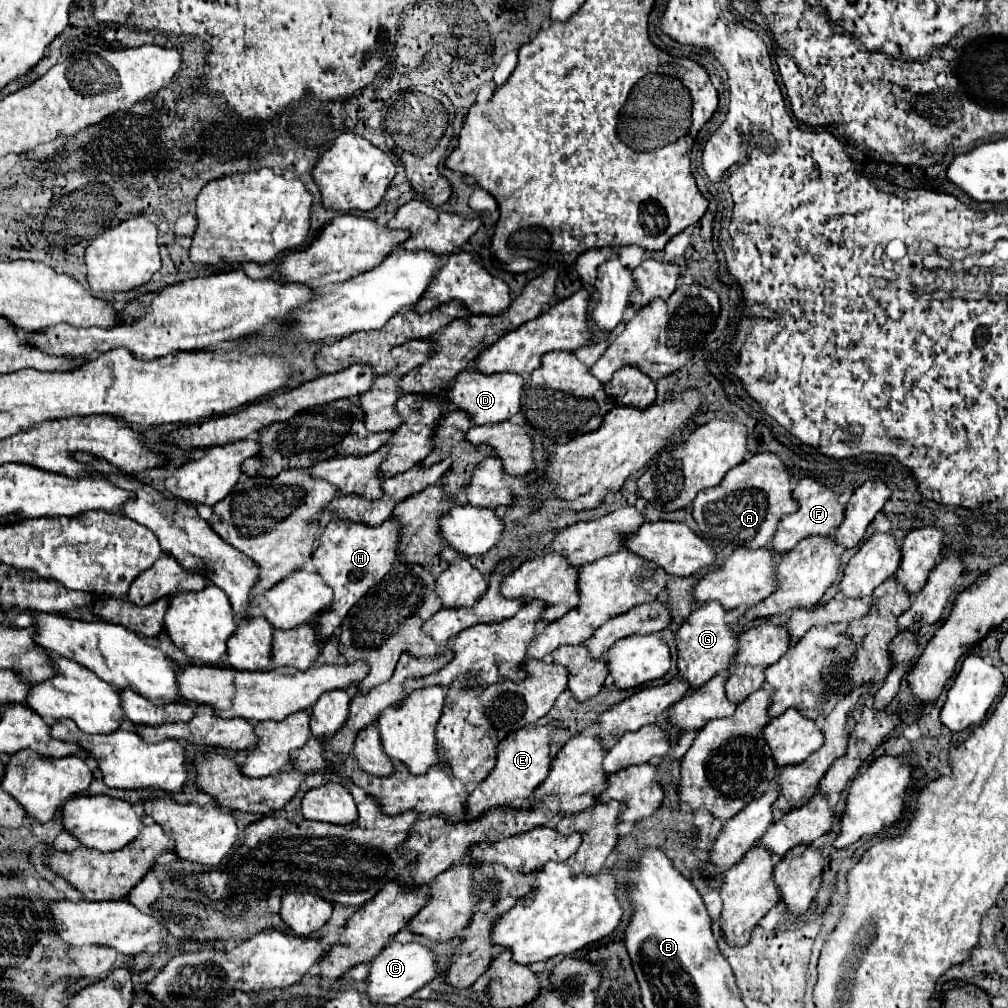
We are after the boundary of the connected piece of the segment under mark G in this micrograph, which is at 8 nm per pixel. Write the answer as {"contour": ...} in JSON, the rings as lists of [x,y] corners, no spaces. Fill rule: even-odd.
{"contour":[[[710,601],[704,607],[690,613],[690,617],[680,625],[676,633],[676,649],[678,649],[678,675],[690,685],[690,689],[702,687],[702,683],[710,681],[720,671],[730,667],[730,661],[736,653],[738,635],[730,631],[726,625],[726,609],[718,601]]]}

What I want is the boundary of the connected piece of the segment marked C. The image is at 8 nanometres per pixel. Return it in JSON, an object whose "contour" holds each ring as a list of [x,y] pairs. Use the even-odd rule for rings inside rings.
{"contour":[[[390,941],[372,961],[370,961],[370,975],[368,975],[368,989],[366,995],[370,1003],[374,1005],[398,1005],[406,997],[410,997],[414,991],[430,983],[442,967],[436,965],[436,955],[428,949],[422,947],[420,943],[398,943]]]}

